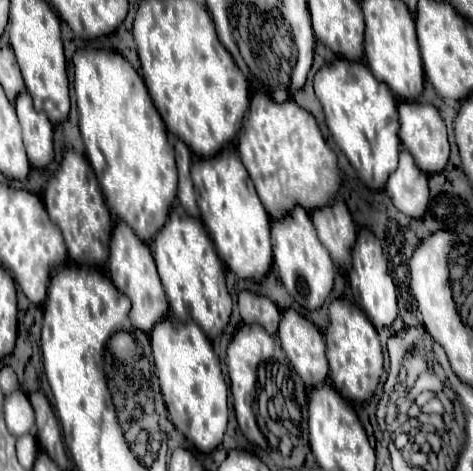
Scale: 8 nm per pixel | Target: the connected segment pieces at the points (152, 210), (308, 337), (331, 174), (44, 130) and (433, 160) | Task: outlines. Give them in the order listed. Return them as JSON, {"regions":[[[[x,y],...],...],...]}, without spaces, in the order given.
{"regions":[[[[83,48],[73,54],[75,66],[75,96],[79,108],[79,128],[85,142],[85,156],[91,162],[101,184],[107,206],[125,220],[143,242],[151,242],[165,224],[169,208],[177,196],[177,166],[175,152],[167,140],[165,124],[153,106],[153,100],[139,72],[119,54],[107,50]]],[[[287,308],[281,312],[277,336],[305,386],[317,386],[325,382],[329,372],[325,340],[321,330],[313,322],[305,320],[297,310]]],[[[263,92],[255,94],[239,132],[237,150],[271,218],[279,218],[297,204],[313,210],[339,192],[337,156],[327,146],[315,118],[295,102],[279,104]]],[[[27,90],[15,100],[17,116],[23,128],[27,158],[33,168],[45,168],[53,158],[53,124],[45,112],[37,112]]],[[[399,102],[399,138],[403,146],[415,156],[415,164],[423,168],[427,174],[441,172],[449,160],[449,140],[447,140],[447,126],[439,114],[439,110],[433,104],[421,104],[421,102]]]]}

